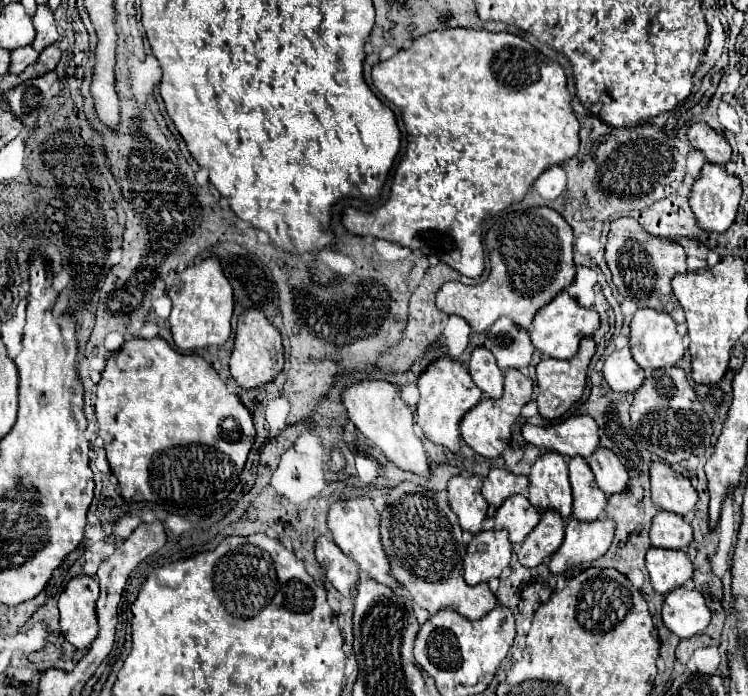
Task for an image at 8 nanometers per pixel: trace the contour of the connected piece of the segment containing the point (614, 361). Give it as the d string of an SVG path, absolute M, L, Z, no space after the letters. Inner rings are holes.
M630 347L614 351L604 361L602 375L614 391L624 391L624 393L634 393L636 389L640 389L640 385L644 381L644 371L634 361Z

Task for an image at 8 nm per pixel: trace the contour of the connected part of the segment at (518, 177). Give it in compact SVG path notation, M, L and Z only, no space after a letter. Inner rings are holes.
M440 29L440 31L432 31L426 33L422 37L418 37L414 41L414 45L406 51L398 51L394 57L390 57L388 61L378 63L372 69L372 81L376 85L376 89L388 99L392 101L402 113L404 113L404 125L408 131L408 145L406 145L406 153L394 173L392 179L392 193L390 199L378 207L376 211L364 213L358 209L346 209L344 211L344 227L354 233L354 235L370 235L376 239L386 239L386 241L394 241L400 243L412 251L420 251L424 255L440 255L440 261L448 263L452 269L456 269L458 273L478 279L484 271L484 249L482 249L482 221L492 215L498 213L502 209L506 209L512 203L520 203L524 199L524 195L528 193L528 189L534 185L534 181L540 177L540 173L544 173L548 167L552 165L562 165L568 159L572 159L578 153L580 147L580 123L574 117L572 111L572 97L566 89L566 75L564 69L560 67L558 61L546 57L542 51L538 51L534 45L530 45L528 41L524 41L518 35L512 33L490 33L484 29ZM502 105L506 105L506 121L502 121Z

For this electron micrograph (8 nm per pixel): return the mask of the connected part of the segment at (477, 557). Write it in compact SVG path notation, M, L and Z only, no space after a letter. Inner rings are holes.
M480 531L472 537L464 557L464 579L468 585L500 577L512 557L512 543L506 531Z

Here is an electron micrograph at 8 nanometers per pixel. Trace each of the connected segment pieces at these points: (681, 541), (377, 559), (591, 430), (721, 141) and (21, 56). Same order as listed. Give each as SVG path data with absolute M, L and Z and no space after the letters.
M660 511L650 529L652 547L666 549L686 549L692 543L692 527L676 513Z
M360 497L360 499L334 503L328 513L328 527L330 527L332 539L338 543L338 547L360 565L364 575L368 575L370 579L374 579L390 589L400 589L400 583L390 573L390 563L384 553L384 547L380 543L380 515L374 509L372 499Z
M574 415L566 421L548 427L536 427L526 423L522 435L528 443L542 451L556 451L568 457L590 457L598 449L598 425L592 417Z
M692 123L690 129L688 129L688 139L712 163L724 165L732 155L726 137L722 133L718 133L716 129L712 129L710 125L706 125L706 123Z
M26 45L26 47L20 47L16 51L10 53L10 67L8 67L8 73L22 73L30 63L34 63L38 59L38 53L34 53L32 45Z

